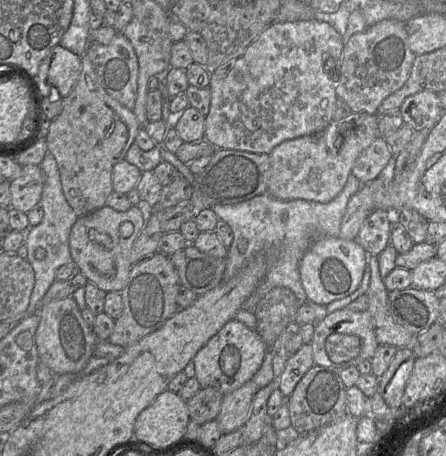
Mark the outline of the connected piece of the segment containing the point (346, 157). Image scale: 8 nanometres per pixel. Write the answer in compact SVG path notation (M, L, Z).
M351 113L343 119L333 120L321 131L283 141L269 154L271 169L267 193L279 200L304 199L320 203L330 202L343 190L357 158L378 136L377 114Z

